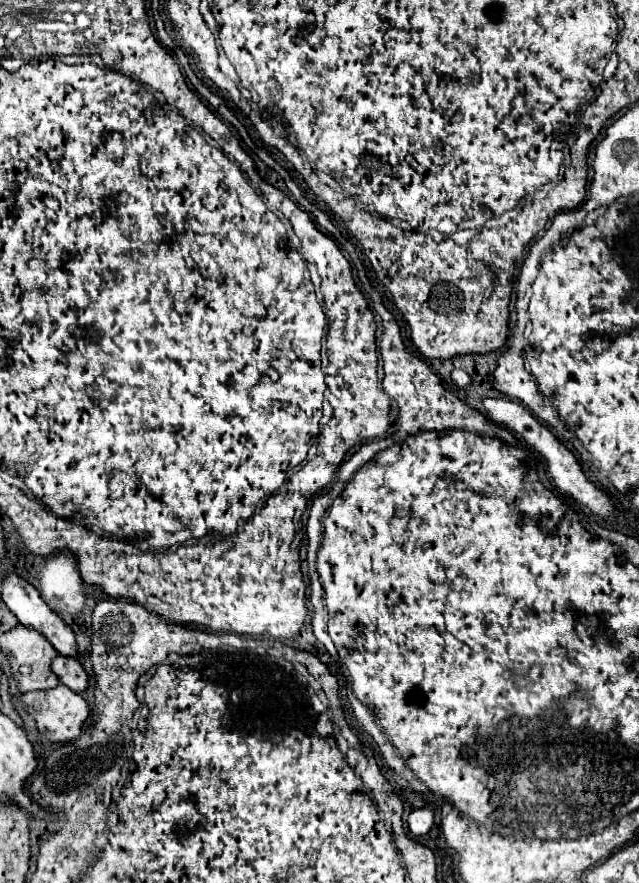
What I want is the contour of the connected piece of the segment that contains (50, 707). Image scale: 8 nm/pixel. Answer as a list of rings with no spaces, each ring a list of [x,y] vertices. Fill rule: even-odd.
[[[57,684],[55,688],[49,688],[49,690],[27,692],[27,694],[23,694],[21,702],[25,704],[25,710],[37,722],[37,730],[49,742],[71,742],[71,740],[75,740],[81,732],[81,724],[85,722],[85,718],[89,714],[87,702],[79,694],[75,694],[71,688],[67,688],[65,684]]]

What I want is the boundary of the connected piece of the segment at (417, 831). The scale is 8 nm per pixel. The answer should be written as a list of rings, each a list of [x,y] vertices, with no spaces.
[[[419,808],[419,810],[413,810],[407,818],[407,824],[409,824],[409,830],[411,834],[415,836],[425,836],[431,826],[433,826],[433,812],[429,808]]]

